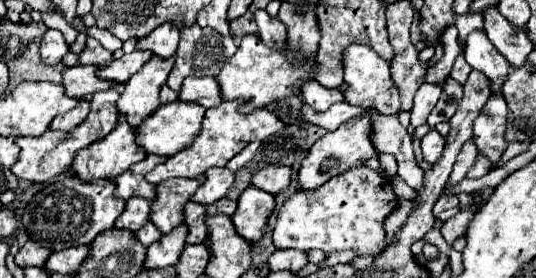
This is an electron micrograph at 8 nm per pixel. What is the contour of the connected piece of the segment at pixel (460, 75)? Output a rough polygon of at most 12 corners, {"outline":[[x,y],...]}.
{"outline":[[458,54],[450,78],[464,84],[472,68]]}

